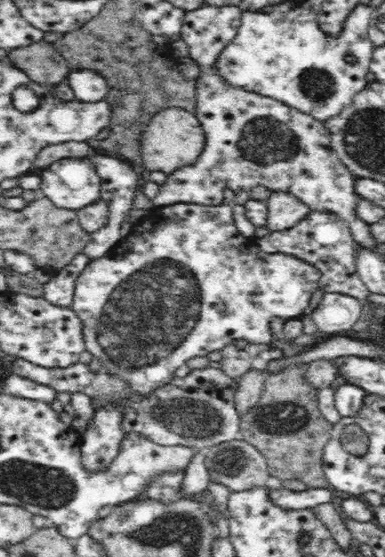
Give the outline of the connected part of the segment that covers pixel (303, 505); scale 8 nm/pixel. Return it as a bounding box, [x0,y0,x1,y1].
[271,487,337,509]

